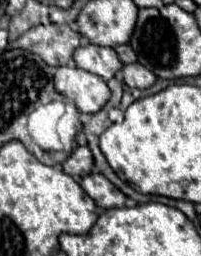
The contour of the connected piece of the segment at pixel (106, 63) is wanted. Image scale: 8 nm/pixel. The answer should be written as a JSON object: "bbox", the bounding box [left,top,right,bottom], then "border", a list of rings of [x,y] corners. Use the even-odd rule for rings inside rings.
{"bbox":[74,44,124,80],"border":[[[96,44],[80,46],[74,52],[74,62],[78,68],[98,74],[104,80],[114,78],[114,74],[124,66],[112,48],[104,48],[104,46],[96,46]]]}

